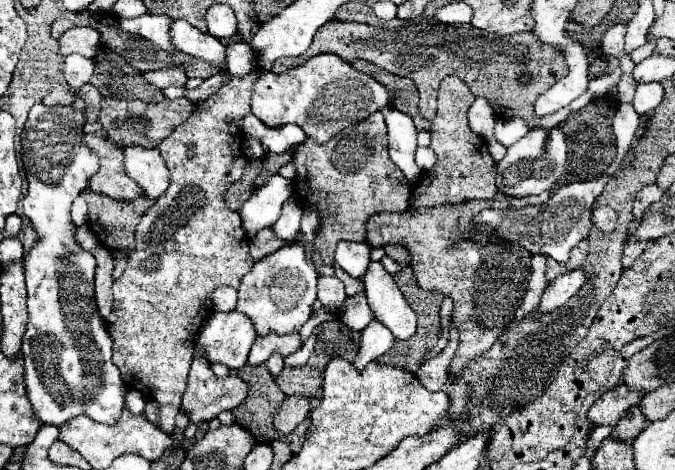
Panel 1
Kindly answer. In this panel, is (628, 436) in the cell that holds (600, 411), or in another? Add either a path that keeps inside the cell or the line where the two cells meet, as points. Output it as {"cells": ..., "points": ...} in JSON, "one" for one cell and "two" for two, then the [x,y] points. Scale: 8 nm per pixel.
{"cells":"two","points":[[614,427],[617,425],[617,422],[619,422],[619,420],[622,417],[624,417],[624,413],[627,413],[632,407],[639,405]]}

